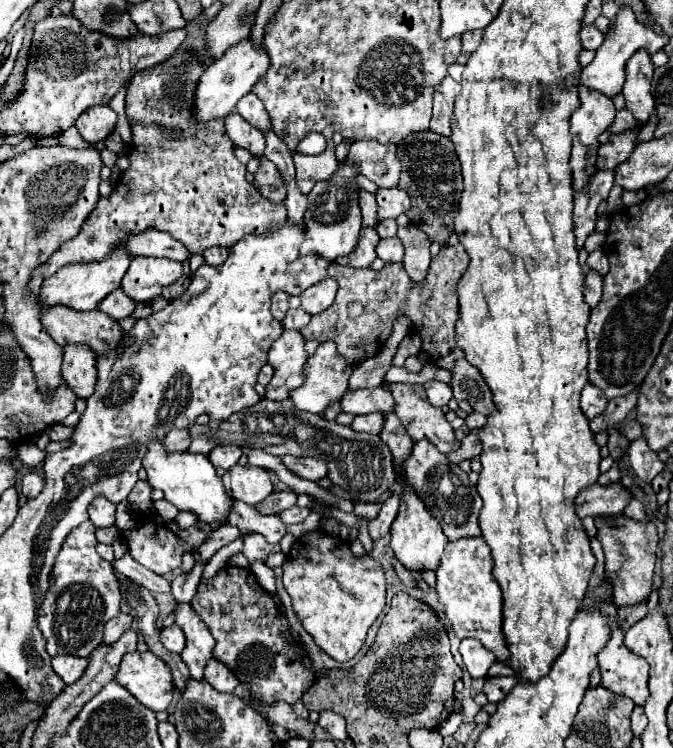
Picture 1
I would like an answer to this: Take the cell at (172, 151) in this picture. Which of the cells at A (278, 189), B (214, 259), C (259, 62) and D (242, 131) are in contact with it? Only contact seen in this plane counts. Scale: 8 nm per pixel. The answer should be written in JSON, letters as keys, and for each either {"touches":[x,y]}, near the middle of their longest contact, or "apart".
{"A":{"touches":[264,197]},"B":{"touches":[214,246]},"C":{"touches":[193,101]},"D":{"touches":[227,133]}}

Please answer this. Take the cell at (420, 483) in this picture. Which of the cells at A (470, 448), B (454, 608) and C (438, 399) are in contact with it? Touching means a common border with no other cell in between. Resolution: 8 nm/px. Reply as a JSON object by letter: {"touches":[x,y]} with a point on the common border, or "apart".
{"A":{"touches":[453,462]},"B":{"touches":[465,537]},"C":"apart"}

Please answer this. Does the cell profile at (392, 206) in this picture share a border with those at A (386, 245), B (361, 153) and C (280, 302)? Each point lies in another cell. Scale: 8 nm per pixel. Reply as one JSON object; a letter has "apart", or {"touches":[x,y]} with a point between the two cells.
{"A":"apart","B":{"touches":[388,187]},"C":"apart"}

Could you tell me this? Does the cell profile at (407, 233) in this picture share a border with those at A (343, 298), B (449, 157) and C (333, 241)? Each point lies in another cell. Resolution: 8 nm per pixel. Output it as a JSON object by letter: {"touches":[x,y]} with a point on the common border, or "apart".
{"A":{"touches":[411,276]},"B":{"touches":[419,228]},"C":"apart"}

